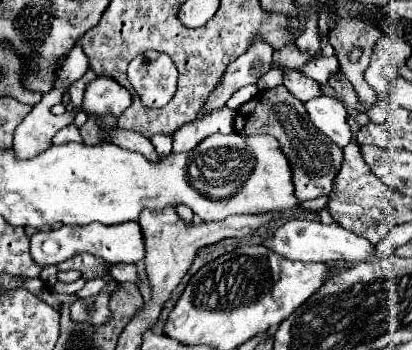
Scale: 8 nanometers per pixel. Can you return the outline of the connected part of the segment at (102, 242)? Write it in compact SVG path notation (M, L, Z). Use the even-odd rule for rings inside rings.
M93 222L87 226L63 226L59 230L37 230L31 236L31 256L39 264L45 264L45 266L59 264L77 252L89 252L97 258L103 258L105 262L137 264L145 254L141 228L137 222L123 222L123 224L115 224L115 226L105 226L105 224Z

